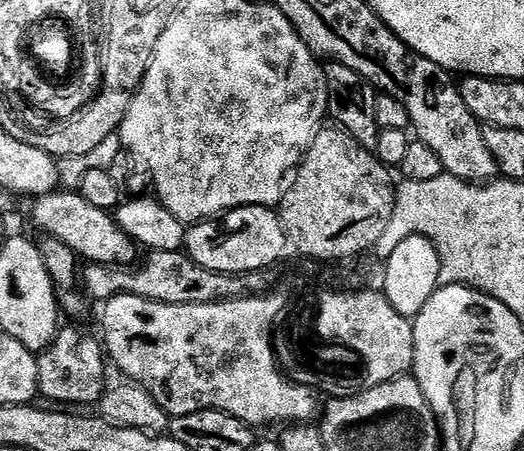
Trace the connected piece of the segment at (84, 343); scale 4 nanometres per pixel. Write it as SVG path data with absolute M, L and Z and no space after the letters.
M69 325L73 327L62 326L56 337L53 338L53 344L43 352L40 352L37 361L37 390L40 398L43 400L50 399L50 404L65 405L61 403L93 403L100 404L102 395L107 390L105 383L105 363L107 367L107 355L103 350L102 344L97 343L85 331L80 331L77 325Z

